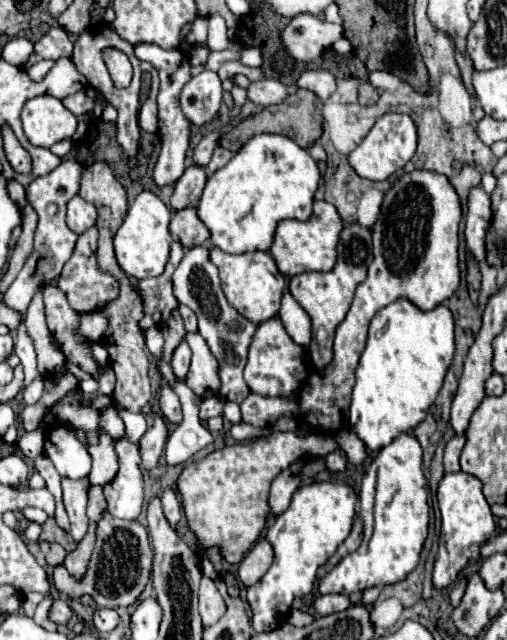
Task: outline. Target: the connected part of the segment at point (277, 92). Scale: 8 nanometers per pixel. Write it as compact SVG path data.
M263 78L259 82L251 82L247 88L247 98L257 104L257 106L269 106L269 104L279 104L281 100L285 100L287 90L281 82L271 80L271 78Z

